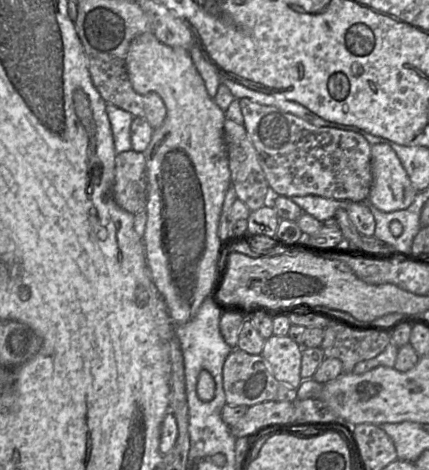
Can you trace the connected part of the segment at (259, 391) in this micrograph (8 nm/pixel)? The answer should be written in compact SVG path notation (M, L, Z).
M232 348L224 362L222 376L225 400L229 405L250 407L264 401L295 402L297 399L296 389L276 380L261 354L251 355L241 349Z

